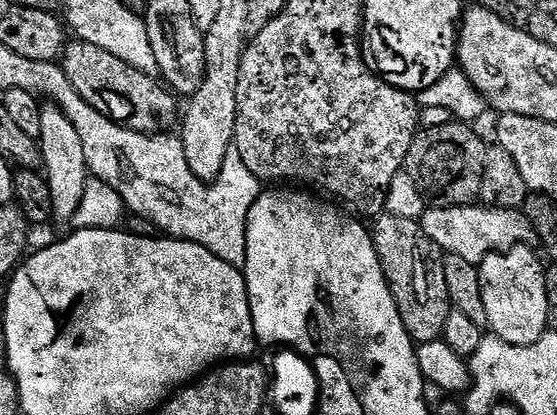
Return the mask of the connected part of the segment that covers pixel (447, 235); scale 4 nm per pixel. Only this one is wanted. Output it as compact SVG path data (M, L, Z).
M482 203L458 205L457 207L428 208L421 218L425 235L437 243L444 254L461 255L469 263L479 265L491 253L501 253L515 245L526 245L536 240L532 218L519 209L488 208Z

